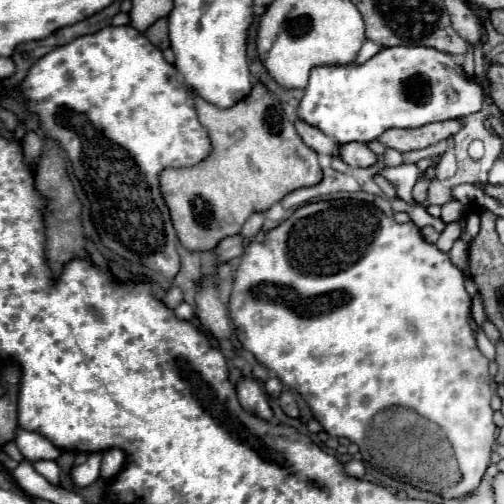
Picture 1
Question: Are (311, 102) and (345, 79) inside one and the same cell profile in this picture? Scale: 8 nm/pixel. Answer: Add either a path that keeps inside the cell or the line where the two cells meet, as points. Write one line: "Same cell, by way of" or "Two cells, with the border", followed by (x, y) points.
Same cell, by way of (323, 83)

